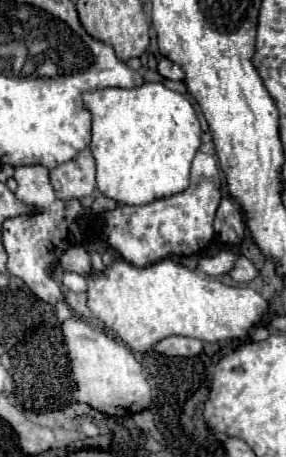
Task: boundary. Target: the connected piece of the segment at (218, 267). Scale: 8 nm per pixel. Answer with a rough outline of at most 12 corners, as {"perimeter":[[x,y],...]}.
{"perimeter":[[221,251],[215,257],[201,257],[199,271],[211,277],[229,273],[235,253]]}

